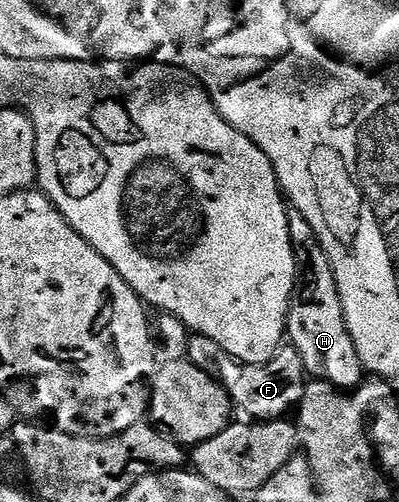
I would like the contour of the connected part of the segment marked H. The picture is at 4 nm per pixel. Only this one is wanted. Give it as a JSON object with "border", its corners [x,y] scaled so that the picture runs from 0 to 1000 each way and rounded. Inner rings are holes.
{"border":[[[724,418],[719,462],[729,462],[729,494],[744,528],[744,562],[734,568],[734,596],[724,600],[724,627],[714,639],[722,687],[749,701],[777,755],[825,761],[867,781],[892,777],[920,739],[900,717],[900,701],[890,701],[880,661],[870,661],[835,528],[789,470],[789,454],[769,446],[759,422]]]}

